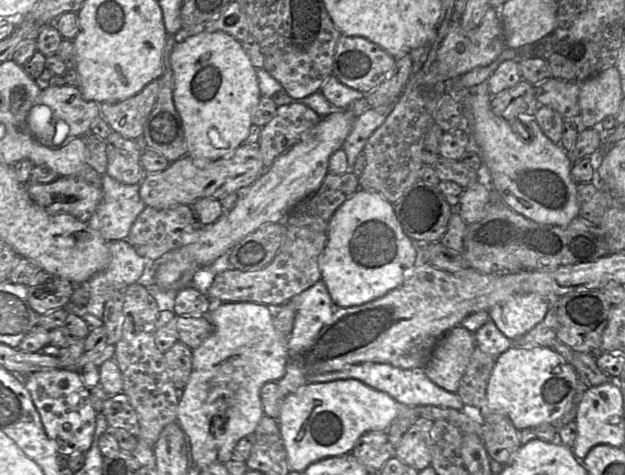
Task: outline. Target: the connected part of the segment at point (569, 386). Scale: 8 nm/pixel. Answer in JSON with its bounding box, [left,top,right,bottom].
[480,346,578,431]

